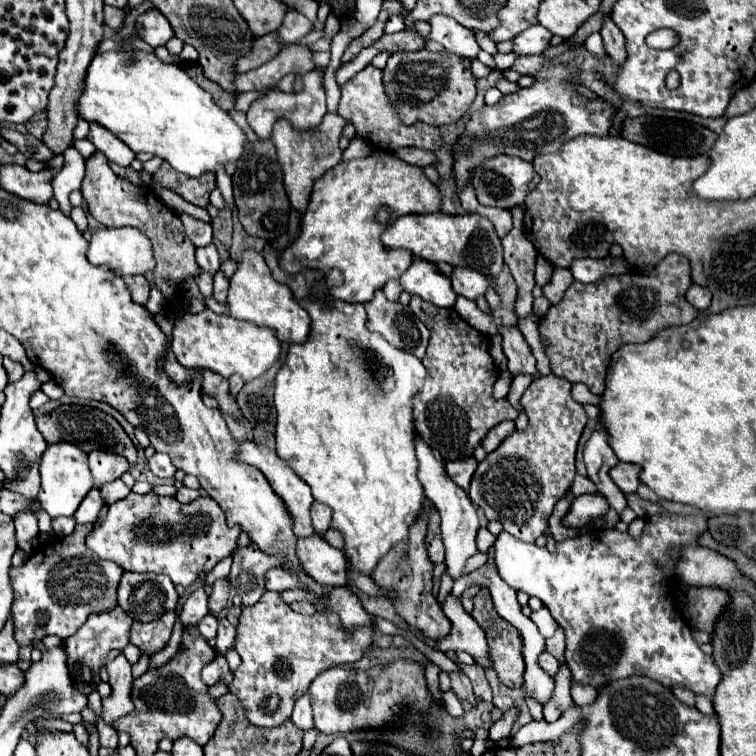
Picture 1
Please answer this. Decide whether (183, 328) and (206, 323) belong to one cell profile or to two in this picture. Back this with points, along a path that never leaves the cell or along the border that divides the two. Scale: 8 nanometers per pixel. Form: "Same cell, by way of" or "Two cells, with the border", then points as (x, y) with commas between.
Same cell, by way of (193, 321)

